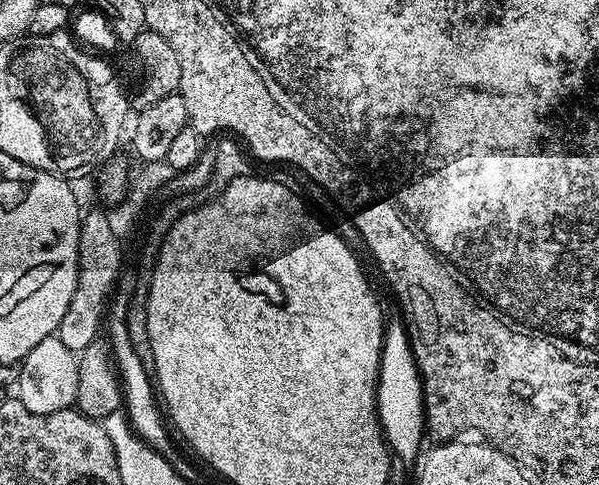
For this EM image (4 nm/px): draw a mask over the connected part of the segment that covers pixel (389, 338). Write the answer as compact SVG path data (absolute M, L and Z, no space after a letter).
M391 312L384 318L384 327L383 327L383 341L382 341L382 351L381 351L381 363L379 364L379 377L378 377L378 387L376 389L376 409L379 415L379 424L381 425L384 433L384 441L387 443L390 452L399 460L399 458L407 463L411 462L411 464L418 458L423 443L421 443L423 437L425 438L425 419L424 419L424 411L423 411L423 389L422 389L422 381L419 378L419 369L416 367L415 356L412 354L411 342L407 337L407 328L404 323L402 316L395 312L391 314Z

